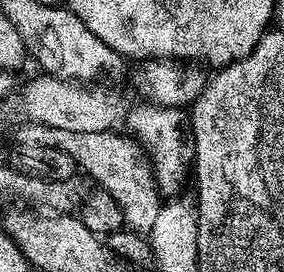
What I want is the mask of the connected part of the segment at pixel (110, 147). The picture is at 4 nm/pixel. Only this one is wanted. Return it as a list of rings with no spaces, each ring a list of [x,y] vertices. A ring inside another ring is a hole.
[[[39,123],[23,126],[22,135],[26,141],[33,141],[39,147],[51,147],[68,153],[79,168],[82,167],[95,179],[101,190],[107,191],[120,205],[122,222],[131,231],[148,233],[156,225],[160,195],[150,182],[152,167],[142,144],[133,137],[122,133],[68,133],[68,129],[52,129]],[[146,182],[148,184],[146,184]],[[159,199],[159,200],[158,200]]]

